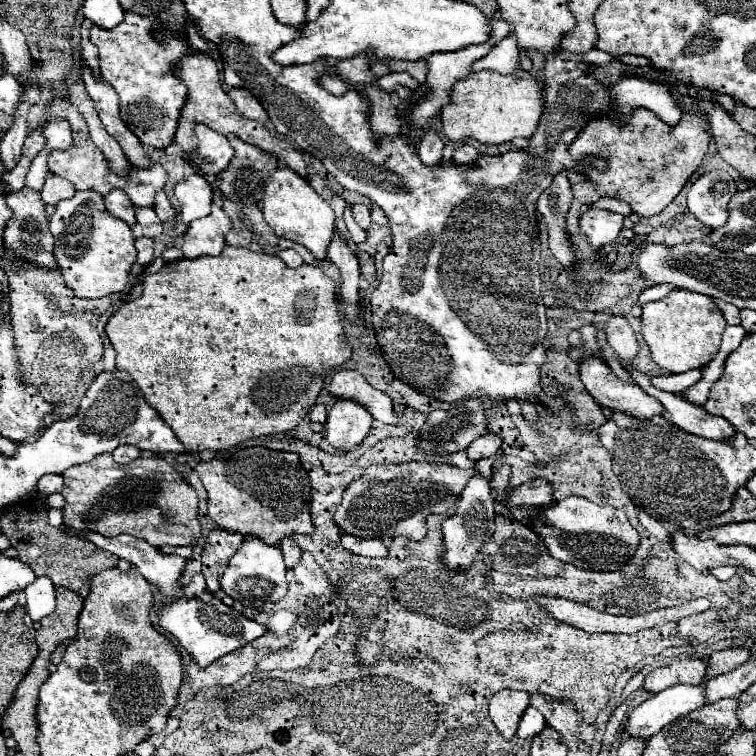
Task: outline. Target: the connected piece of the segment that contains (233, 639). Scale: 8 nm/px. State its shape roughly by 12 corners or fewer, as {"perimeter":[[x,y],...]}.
{"perimeter":[[211,592],[159,610],[201,668],[265,634]]}

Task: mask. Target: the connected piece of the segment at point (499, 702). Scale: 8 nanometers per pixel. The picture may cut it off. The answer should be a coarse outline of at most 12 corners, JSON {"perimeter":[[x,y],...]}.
{"perimeter":[[499,690],[489,716],[503,738],[513,738],[531,696]]}

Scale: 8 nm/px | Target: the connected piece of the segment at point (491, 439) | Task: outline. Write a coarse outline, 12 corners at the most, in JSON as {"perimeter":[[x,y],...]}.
{"perimeter":[[483,434],[467,448],[469,460],[497,454],[503,444],[497,434]]}

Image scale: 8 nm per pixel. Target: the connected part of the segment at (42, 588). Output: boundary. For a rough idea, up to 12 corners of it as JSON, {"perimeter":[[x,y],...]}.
{"perimeter":[[35,578],[25,588],[27,614],[33,622],[55,608],[55,586],[49,578]]}

